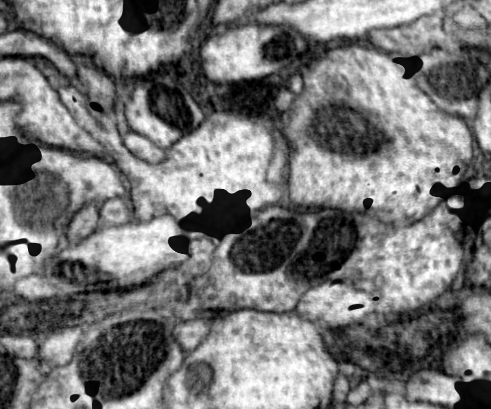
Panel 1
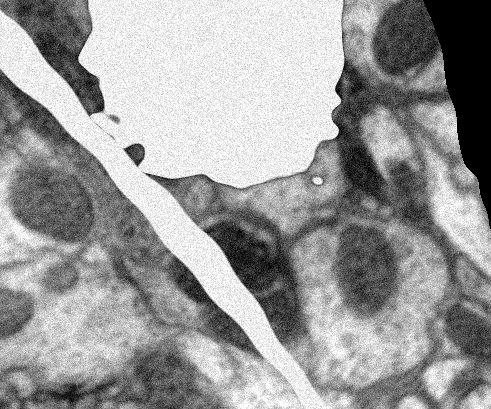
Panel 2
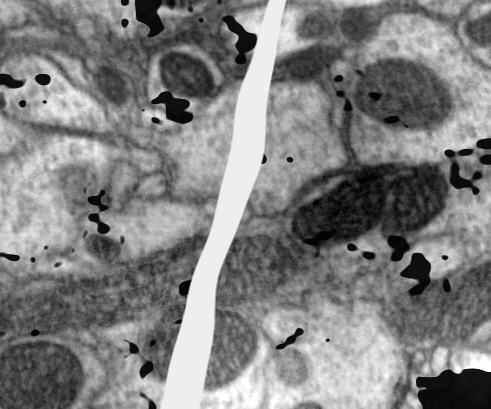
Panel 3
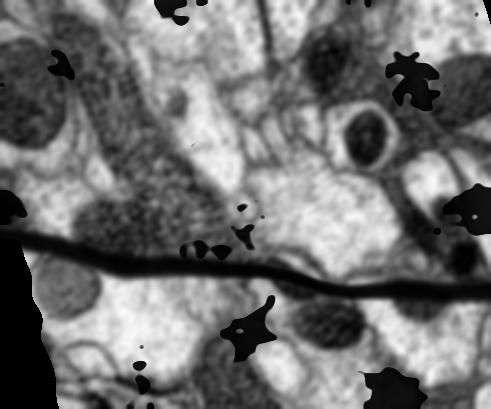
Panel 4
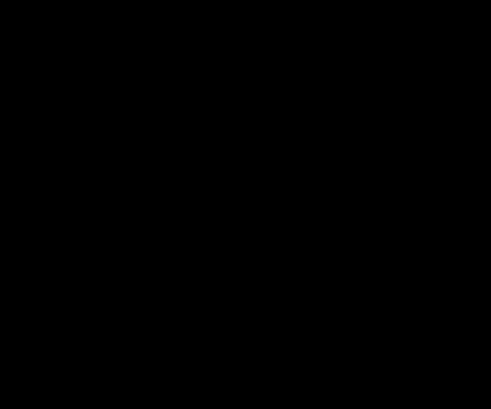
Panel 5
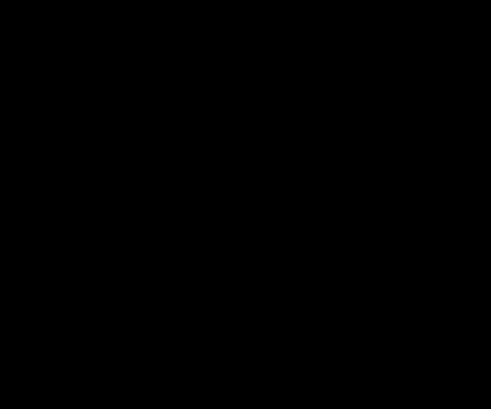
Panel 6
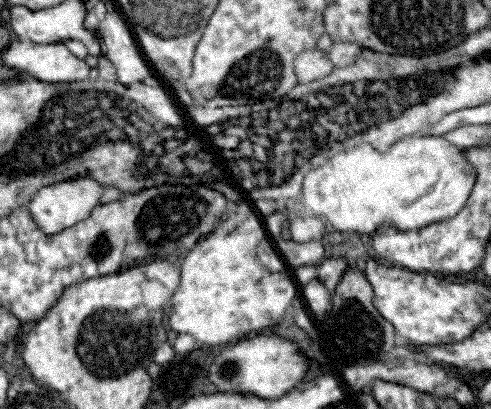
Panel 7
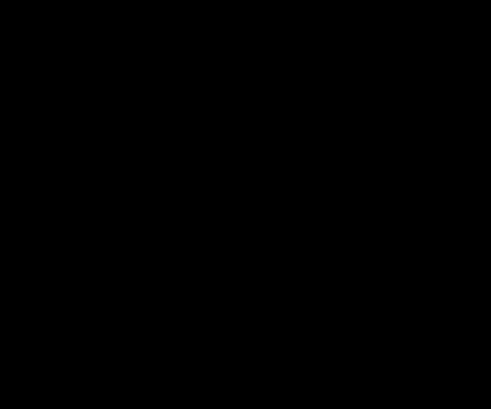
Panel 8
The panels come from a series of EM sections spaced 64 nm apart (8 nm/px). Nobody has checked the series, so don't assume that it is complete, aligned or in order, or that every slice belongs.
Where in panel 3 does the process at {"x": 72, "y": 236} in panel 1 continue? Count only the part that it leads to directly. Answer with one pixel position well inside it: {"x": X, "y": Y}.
{"x": 124, "y": 181}

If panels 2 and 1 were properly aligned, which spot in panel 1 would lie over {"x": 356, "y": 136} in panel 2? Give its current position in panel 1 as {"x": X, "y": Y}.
{"x": 221, "y": 88}

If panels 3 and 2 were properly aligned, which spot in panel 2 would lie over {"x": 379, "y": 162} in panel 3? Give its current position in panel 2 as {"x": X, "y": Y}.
{"x": 296, "y": 268}

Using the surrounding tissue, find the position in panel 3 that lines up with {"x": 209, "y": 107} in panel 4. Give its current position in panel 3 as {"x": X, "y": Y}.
{"x": 114, "y": 215}

